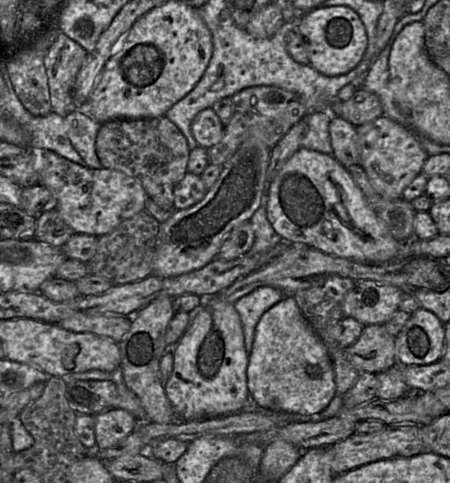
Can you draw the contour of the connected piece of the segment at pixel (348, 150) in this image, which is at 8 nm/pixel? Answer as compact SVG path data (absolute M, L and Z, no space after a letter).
M331 116L329 123L333 156L345 168L360 165L359 137L356 127L338 116Z

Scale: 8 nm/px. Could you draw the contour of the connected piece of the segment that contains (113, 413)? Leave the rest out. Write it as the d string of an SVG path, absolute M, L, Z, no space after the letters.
M120 408L104 410L95 418L95 449L107 449L118 444L134 432L139 420L129 411Z

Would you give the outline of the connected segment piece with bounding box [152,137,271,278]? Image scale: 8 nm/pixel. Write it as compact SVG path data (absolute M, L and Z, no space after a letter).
M255 137L247 138L234 155L223 164L218 179L207 190L207 193L200 202L186 209L174 210L171 217L160 224L152 275L161 278L179 276L201 269L216 258L225 237L235 226L244 221L249 221L265 199L270 153L271 149L261 140Z

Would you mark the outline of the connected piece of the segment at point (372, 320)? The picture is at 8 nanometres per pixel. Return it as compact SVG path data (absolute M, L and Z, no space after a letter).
M371 280L356 281L355 287L347 293L342 304L344 317L352 317L368 325L384 325L399 310L401 290L398 287L379 284Z

